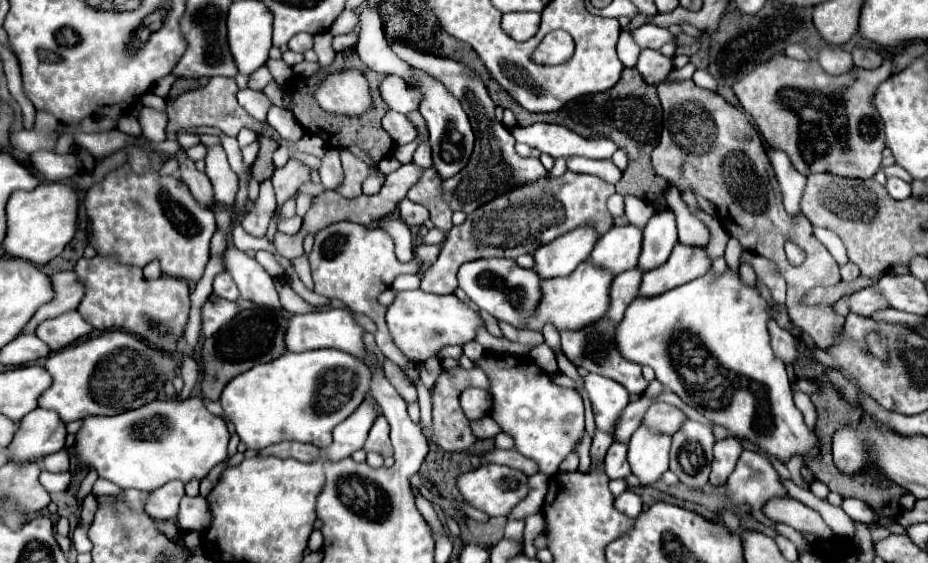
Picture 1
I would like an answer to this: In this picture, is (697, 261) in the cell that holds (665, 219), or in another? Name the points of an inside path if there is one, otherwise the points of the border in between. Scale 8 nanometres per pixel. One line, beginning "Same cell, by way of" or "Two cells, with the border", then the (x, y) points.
Two cells, with the border (643, 272), (653, 271), (664, 265), (670, 258), (672, 249), (677, 243)

